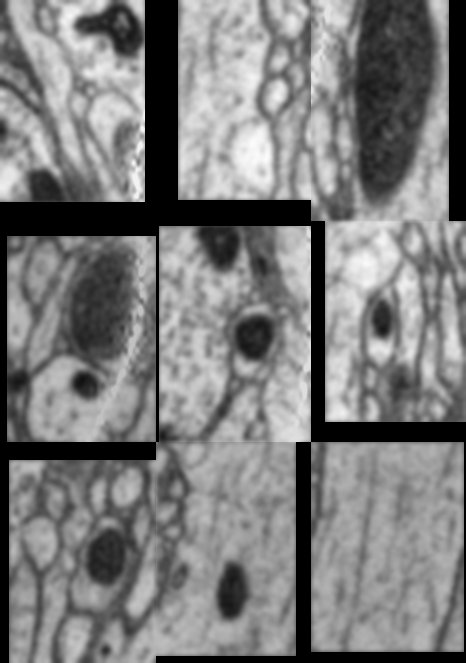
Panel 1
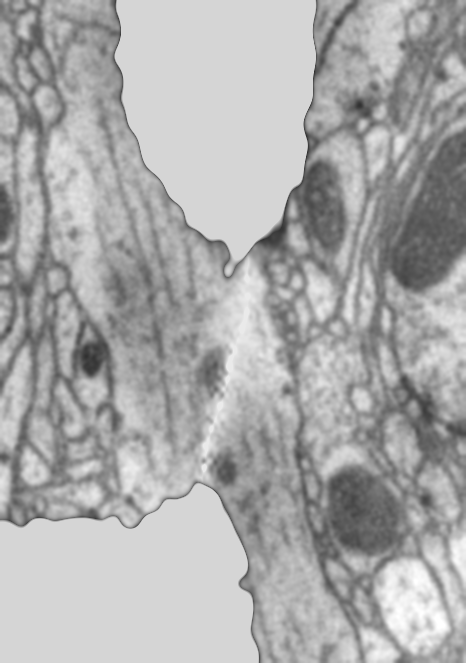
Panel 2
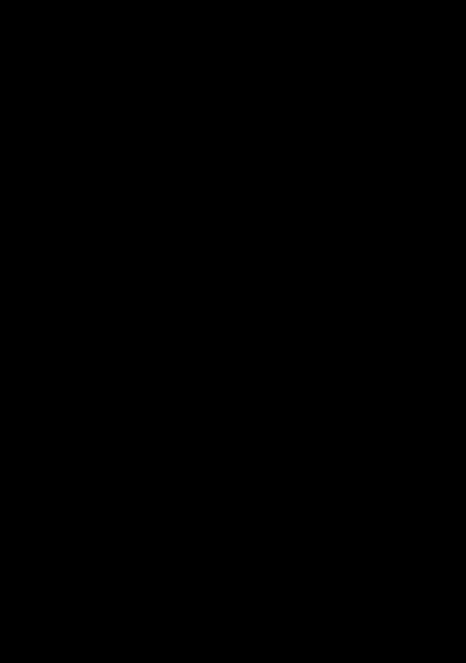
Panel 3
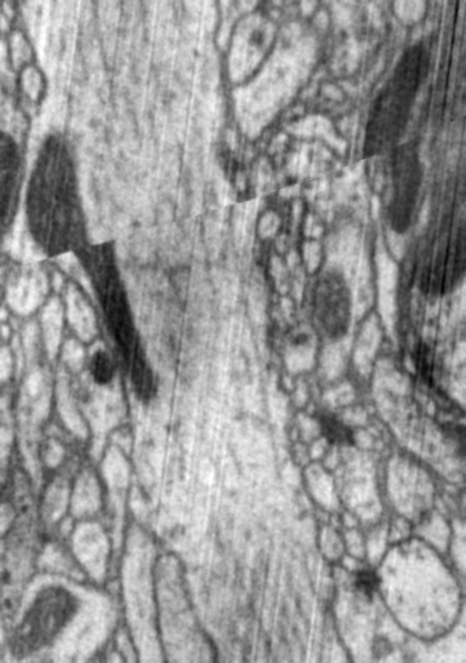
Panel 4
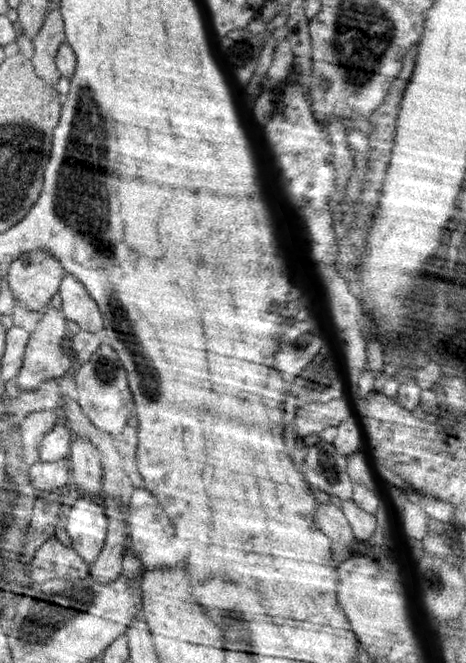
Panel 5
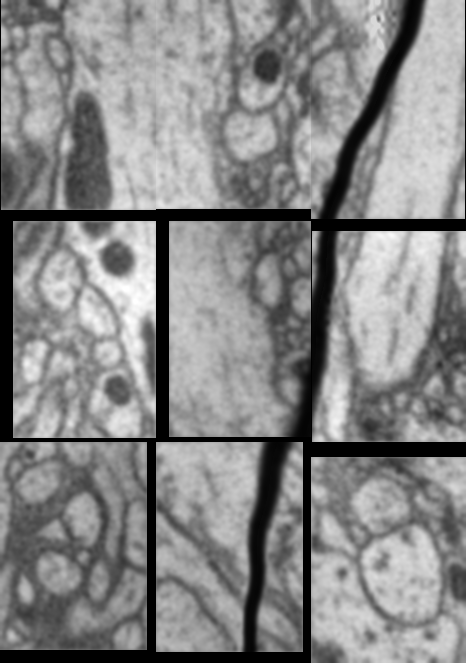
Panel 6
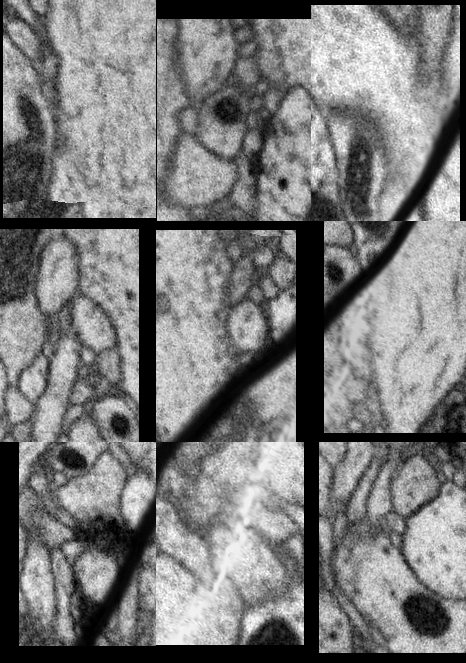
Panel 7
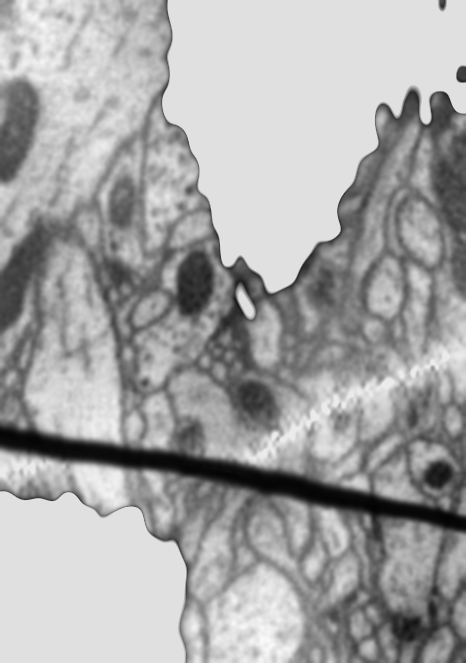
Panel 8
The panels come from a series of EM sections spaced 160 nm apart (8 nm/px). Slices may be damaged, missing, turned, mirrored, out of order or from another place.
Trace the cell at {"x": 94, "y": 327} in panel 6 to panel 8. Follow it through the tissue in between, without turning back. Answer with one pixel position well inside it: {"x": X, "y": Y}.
{"x": 384, "y": 294}

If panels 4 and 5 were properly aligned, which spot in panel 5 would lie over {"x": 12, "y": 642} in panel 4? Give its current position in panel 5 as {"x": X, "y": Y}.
{"x": 8, "y": 643}

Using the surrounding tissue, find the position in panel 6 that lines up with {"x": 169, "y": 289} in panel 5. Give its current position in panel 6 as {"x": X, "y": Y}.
{"x": 178, "y": 304}

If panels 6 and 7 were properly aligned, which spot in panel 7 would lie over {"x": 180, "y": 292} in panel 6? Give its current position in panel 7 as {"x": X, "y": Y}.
{"x": 171, "y": 315}

